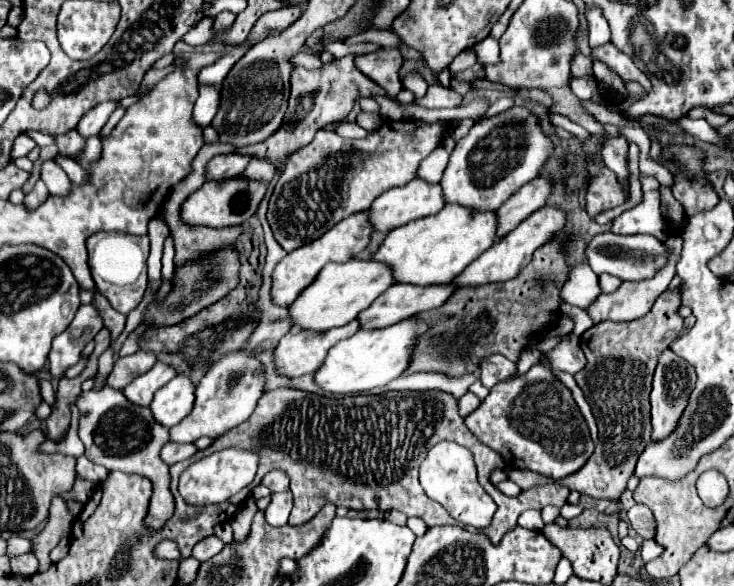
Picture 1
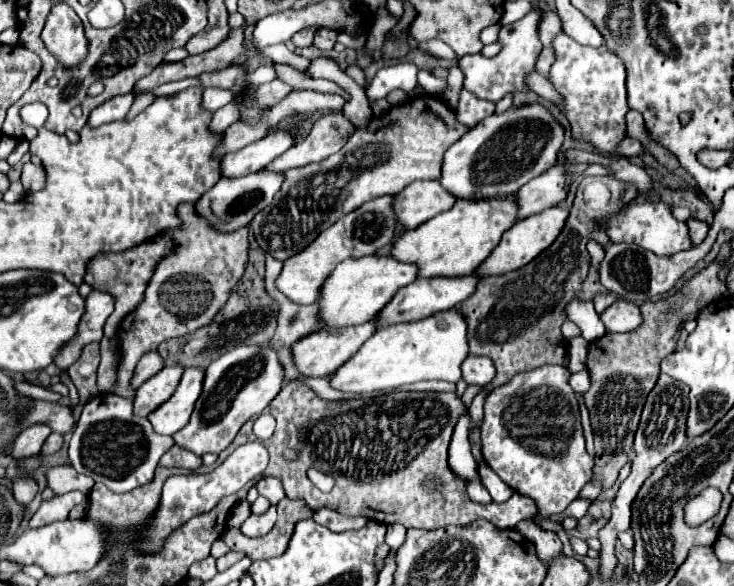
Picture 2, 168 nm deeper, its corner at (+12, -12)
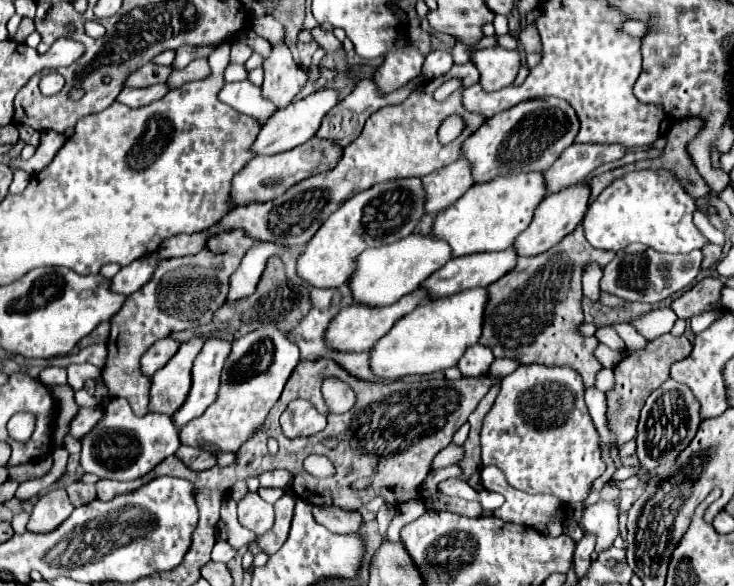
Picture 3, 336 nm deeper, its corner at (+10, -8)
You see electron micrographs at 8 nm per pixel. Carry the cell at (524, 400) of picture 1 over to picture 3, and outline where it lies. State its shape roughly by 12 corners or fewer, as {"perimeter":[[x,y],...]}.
{"perimeter":[[524,364],[480,430],[482,466],[584,502],[604,474],[572,368]]}

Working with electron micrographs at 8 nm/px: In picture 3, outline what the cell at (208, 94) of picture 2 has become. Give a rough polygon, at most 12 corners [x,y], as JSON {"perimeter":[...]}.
{"perimeter":[[250,80],[226,84],[218,98],[264,124],[276,112]]}

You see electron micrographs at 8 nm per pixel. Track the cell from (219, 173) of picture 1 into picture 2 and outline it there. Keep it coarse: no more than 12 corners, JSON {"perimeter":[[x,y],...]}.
{"perimeter":[[288,132],[226,154],[224,178],[258,172],[286,152],[294,140]]}

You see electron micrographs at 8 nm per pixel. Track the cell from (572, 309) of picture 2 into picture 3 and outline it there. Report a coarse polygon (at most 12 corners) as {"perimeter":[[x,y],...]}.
{"perimeter":[[598,328],[598,342],[612,350],[626,348],[614,328]]}

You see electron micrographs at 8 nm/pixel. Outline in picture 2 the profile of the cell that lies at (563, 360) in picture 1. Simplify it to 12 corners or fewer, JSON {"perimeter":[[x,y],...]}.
{"perimeter":[[586,370],[570,374],[570,386],[576,394],[588,390],[590,376]]}

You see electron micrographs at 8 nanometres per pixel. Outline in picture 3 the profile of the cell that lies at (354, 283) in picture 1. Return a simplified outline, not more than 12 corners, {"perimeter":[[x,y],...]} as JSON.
{"perimeter":[[416,232],[366,250],[354,300],[390,306],[442,268],[452,250]]}

